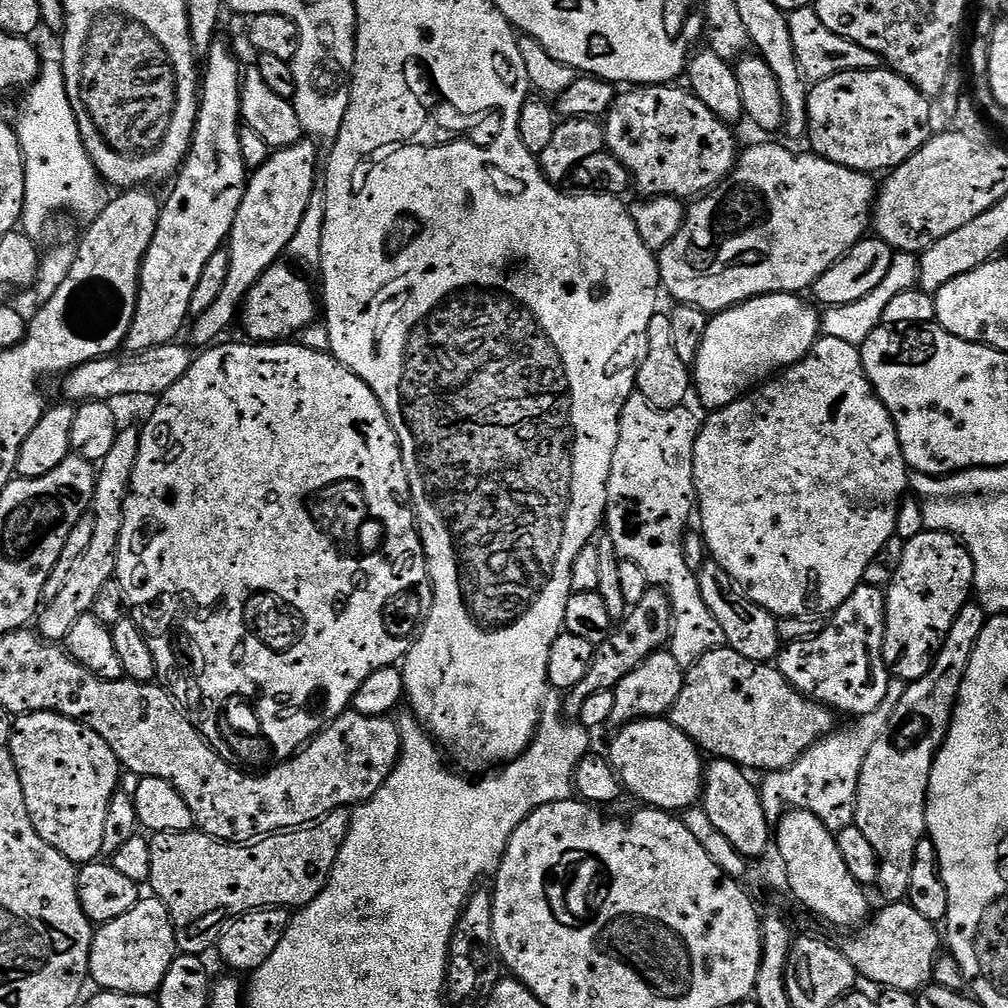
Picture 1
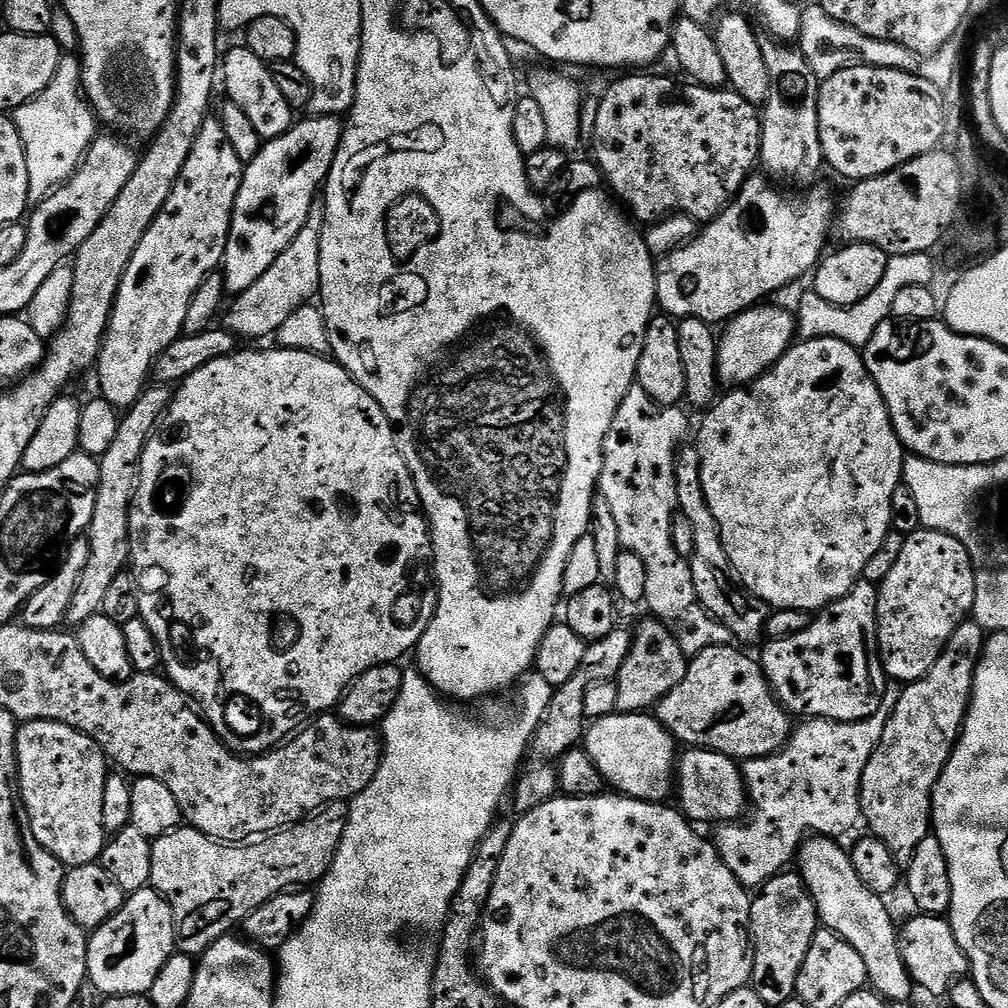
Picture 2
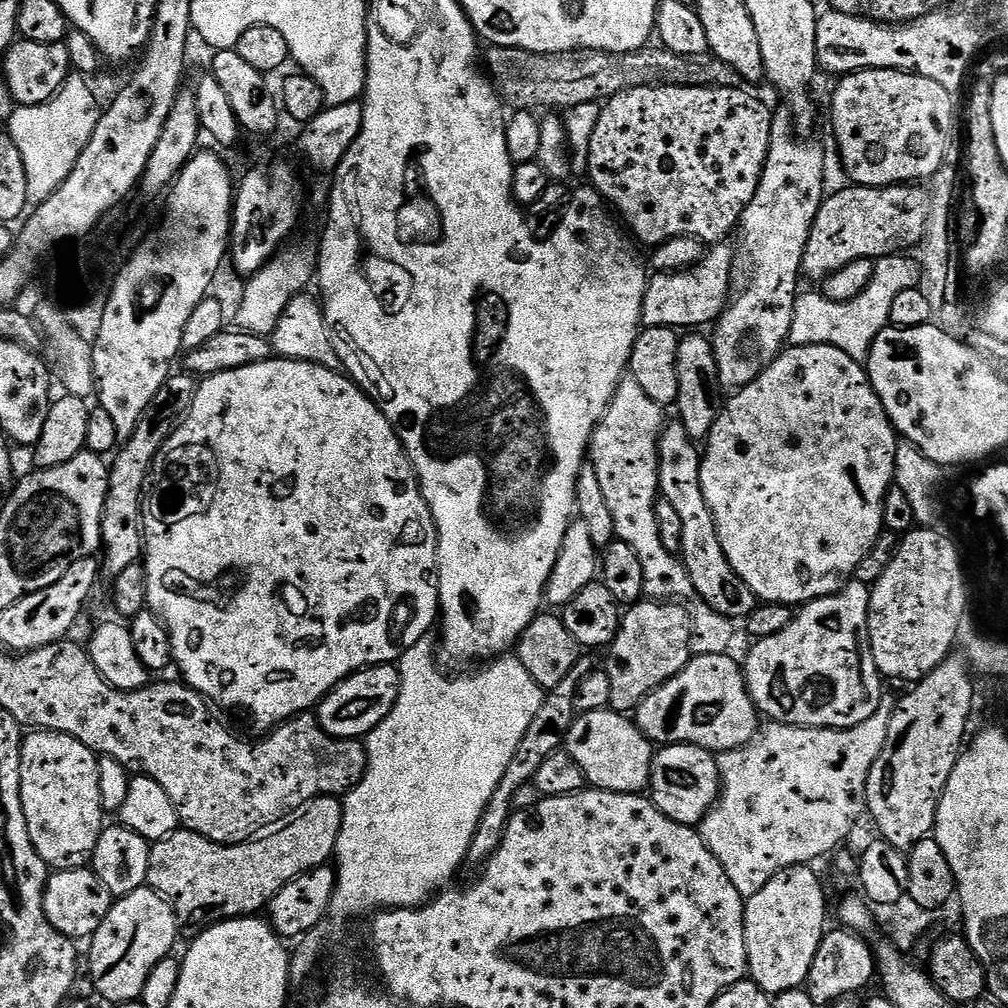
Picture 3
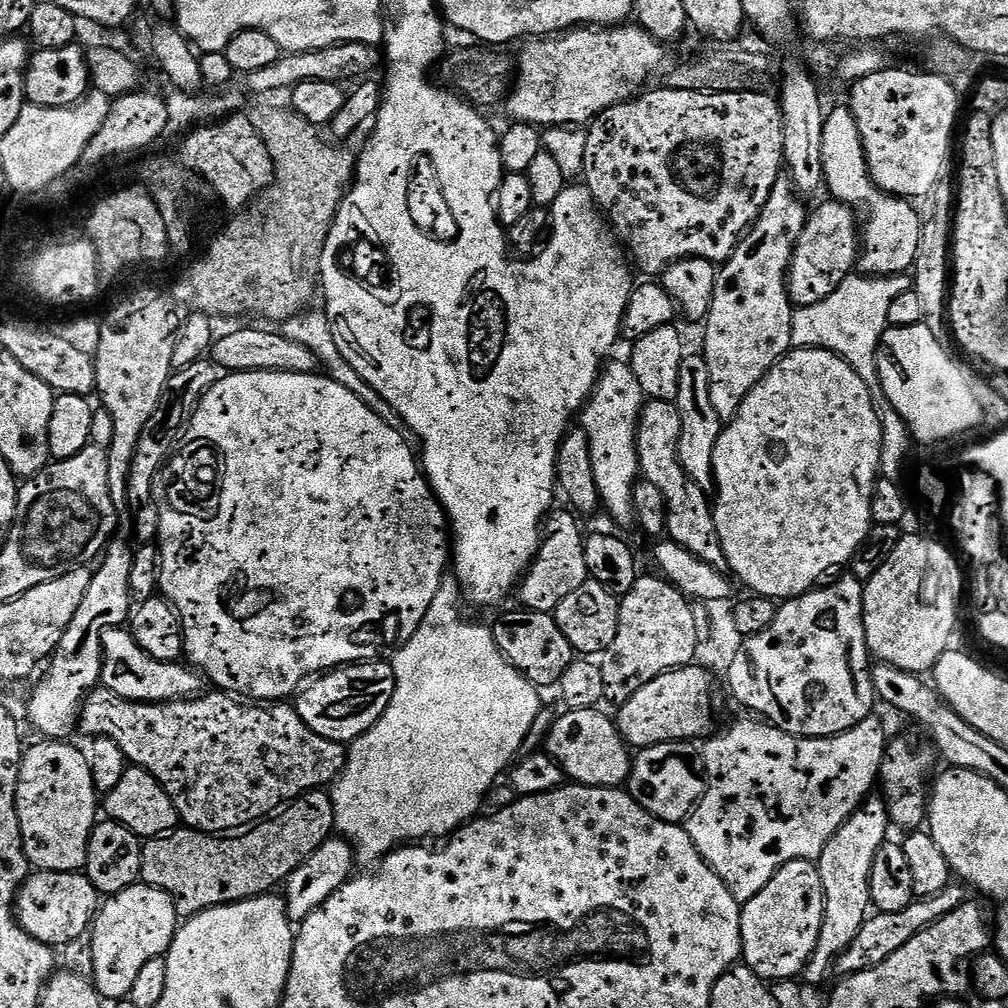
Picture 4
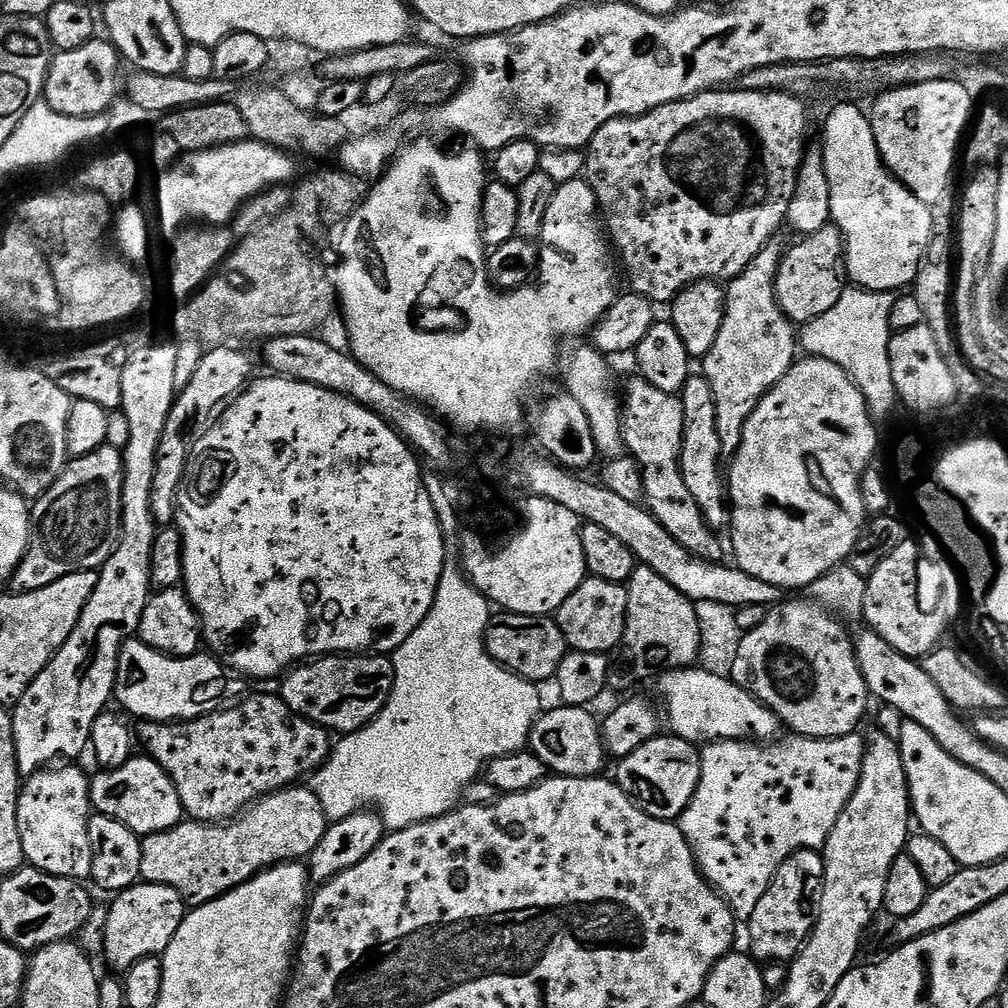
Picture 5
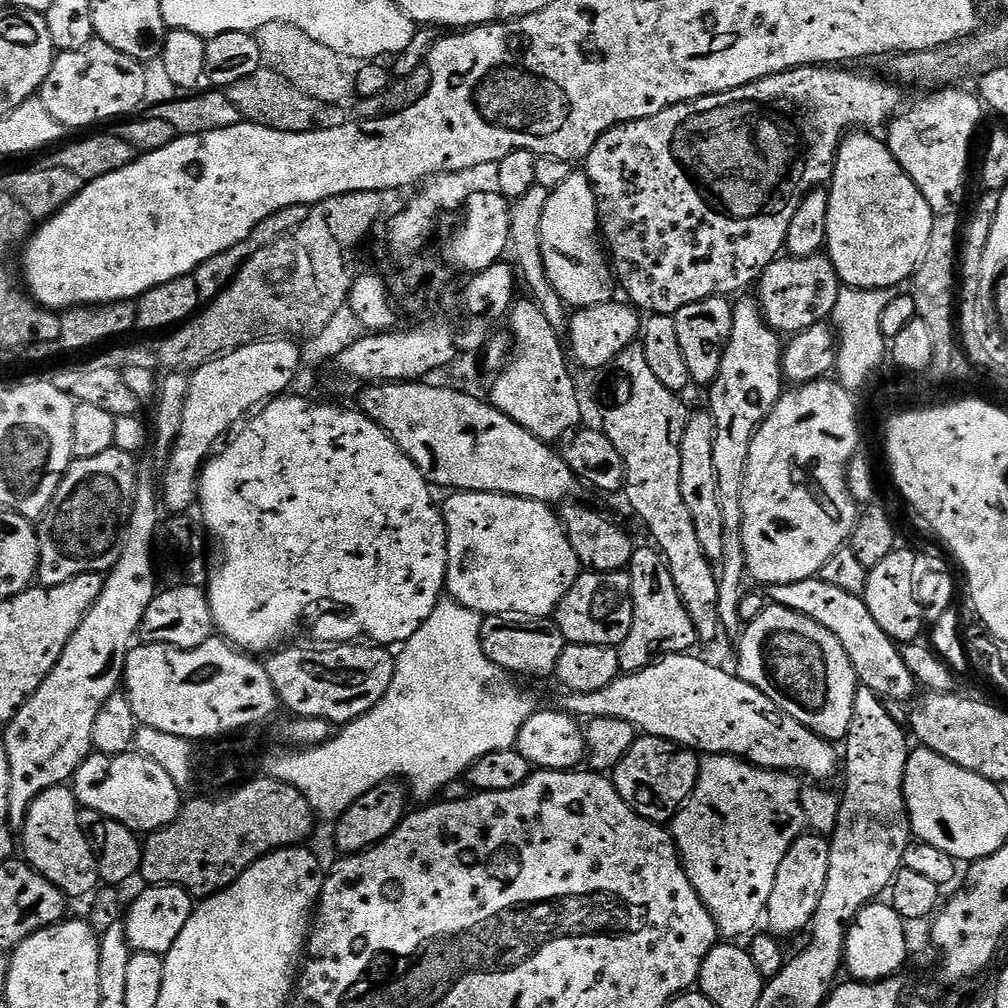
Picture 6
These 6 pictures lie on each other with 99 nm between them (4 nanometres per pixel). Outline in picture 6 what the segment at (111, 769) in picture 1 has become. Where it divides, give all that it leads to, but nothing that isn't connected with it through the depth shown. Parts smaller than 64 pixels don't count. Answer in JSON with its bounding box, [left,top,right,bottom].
[18,787,101,898]

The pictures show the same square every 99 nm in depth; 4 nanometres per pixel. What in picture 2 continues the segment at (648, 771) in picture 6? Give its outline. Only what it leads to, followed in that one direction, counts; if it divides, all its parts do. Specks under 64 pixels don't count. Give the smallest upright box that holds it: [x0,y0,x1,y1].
[674,747,750,826]

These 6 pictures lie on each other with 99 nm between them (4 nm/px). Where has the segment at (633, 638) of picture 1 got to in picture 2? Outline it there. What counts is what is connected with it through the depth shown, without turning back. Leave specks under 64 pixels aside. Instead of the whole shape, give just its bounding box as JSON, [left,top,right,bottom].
[530,626,632,762]

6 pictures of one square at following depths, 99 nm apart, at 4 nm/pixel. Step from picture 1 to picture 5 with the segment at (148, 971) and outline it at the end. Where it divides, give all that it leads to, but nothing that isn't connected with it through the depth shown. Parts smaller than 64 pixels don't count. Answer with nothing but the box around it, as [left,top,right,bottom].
[103,882,186,974]

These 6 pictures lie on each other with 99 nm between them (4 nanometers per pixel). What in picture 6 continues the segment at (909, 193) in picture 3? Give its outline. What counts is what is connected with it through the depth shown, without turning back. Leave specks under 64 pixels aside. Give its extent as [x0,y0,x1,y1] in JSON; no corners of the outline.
[758,254,842,334]

